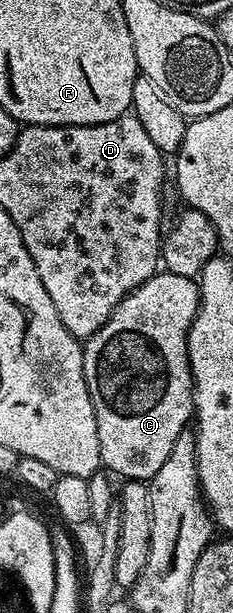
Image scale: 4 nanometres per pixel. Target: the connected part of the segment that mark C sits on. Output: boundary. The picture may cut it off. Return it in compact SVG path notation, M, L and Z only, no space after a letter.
M165 269L160 270L149 281L145 281L137 289L133 289L113 309L109 321L97 329L97 333L90 335L83 343L83 372L85 373L85 385L89 389L89 397L93 401L93 413L97 417L97 441L99 442L99 462L112 476L120 475L123 481L150 481L165 465L173 445L177 445L177 437L181 437L188 430L193 419L195 408L195 386L191 376L189 365L189 353L187 352L187 334L193 325L193 317L199 308L199 285L195 279L189 277L177 277L177 273L169 273Z

